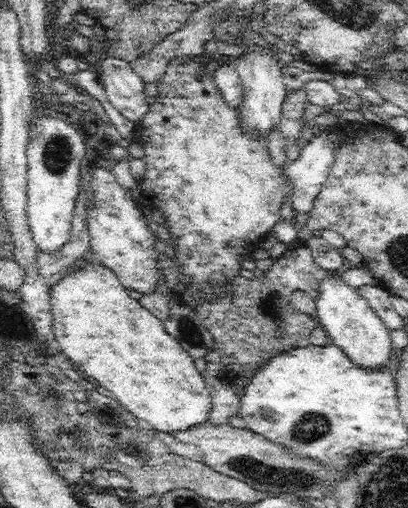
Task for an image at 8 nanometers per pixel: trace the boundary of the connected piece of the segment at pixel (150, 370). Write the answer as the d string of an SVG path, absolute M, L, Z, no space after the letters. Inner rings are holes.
M99 261L84 266L75 264L73 270L52 283L50 303L53 314L53 332L75 368L95 378L103 388L111 390L115 398L127 407L131 414L149 424L155 431L174 433L184 431L208 420L212 409L212 396L206 387L202 373L195 367L194 358L179 345L177 339L167 334L160 318L133 300L127 288L111 269Z

